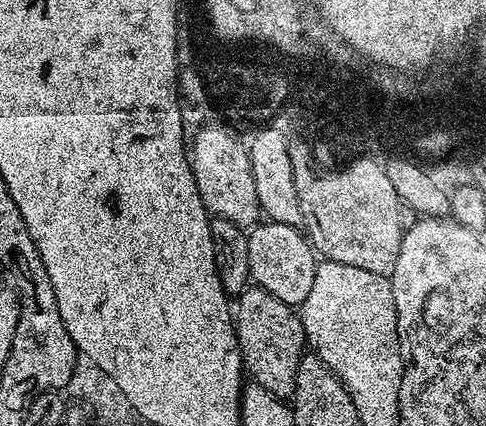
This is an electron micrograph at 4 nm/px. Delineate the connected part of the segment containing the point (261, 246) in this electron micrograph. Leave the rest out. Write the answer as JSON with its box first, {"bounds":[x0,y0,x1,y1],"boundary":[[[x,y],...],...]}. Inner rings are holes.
{"bounds":[246,221,320,308],"boundary":[[[262,221],[247,234],[246,240],[251,280],[272,293],[272,297],[280,297],[289,307],[297,308],[312,293],[312,281],[320,262],[309,238],[293,223]]]}

